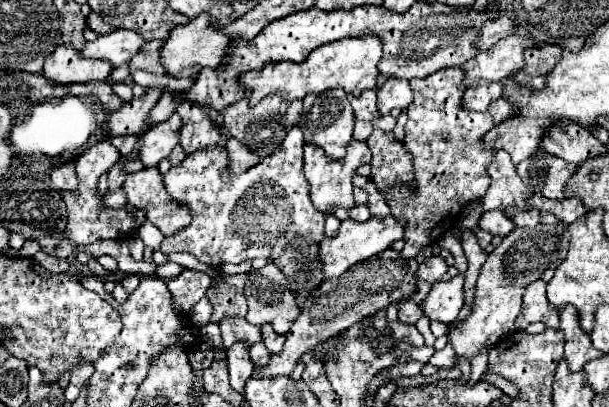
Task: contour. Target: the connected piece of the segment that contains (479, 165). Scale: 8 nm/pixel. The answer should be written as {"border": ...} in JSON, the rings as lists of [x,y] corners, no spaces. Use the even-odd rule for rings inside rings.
{"border":[[[444,68],[442,72],[430,74],[422,80],[410,80],[414,100],[408,106],[404,146],[414,156],[418,186],[412,196],[408,196],[402,186],[396,186],[392,190],[392,198],[386,200],[392,214],[398,216],[398,220],[408,222],[404,232],[404,258],[414,258],[426,244],[436,242],[436,238],[442,236],[442,226],[444,232],[452,230],[468,202],[482,198],[490,186],[486,170],[496,150],[486,148],[480,142],[482,136],[494,128],[494,120],[490,112],[462,110],[462,96],[466,90],[462,80],[462,68]]]}

